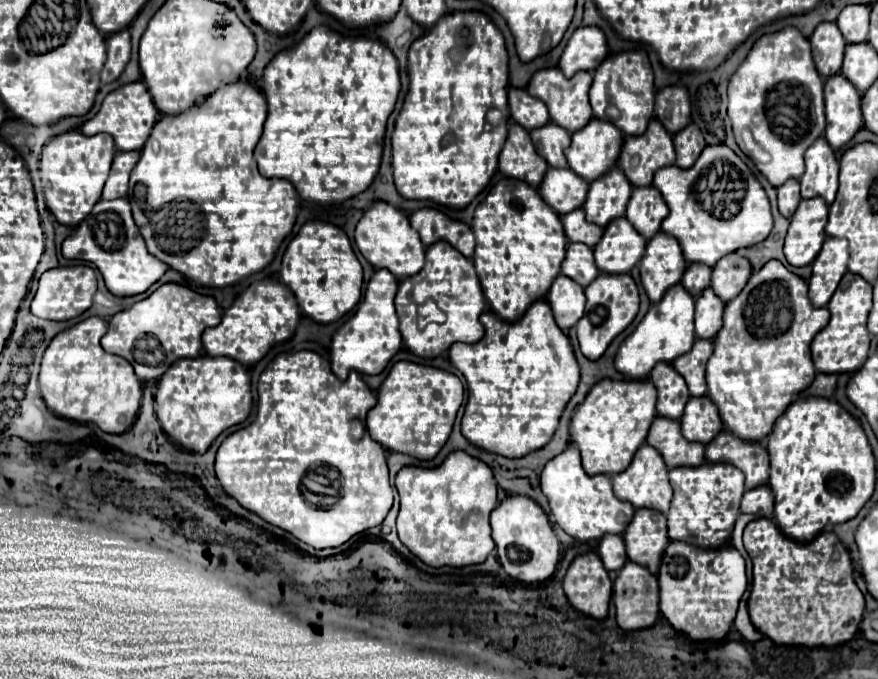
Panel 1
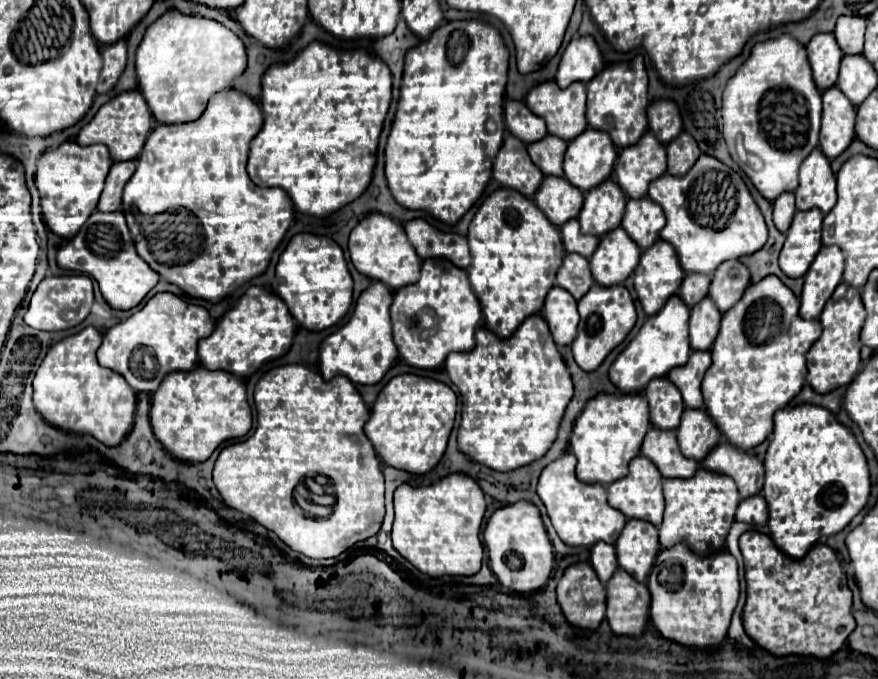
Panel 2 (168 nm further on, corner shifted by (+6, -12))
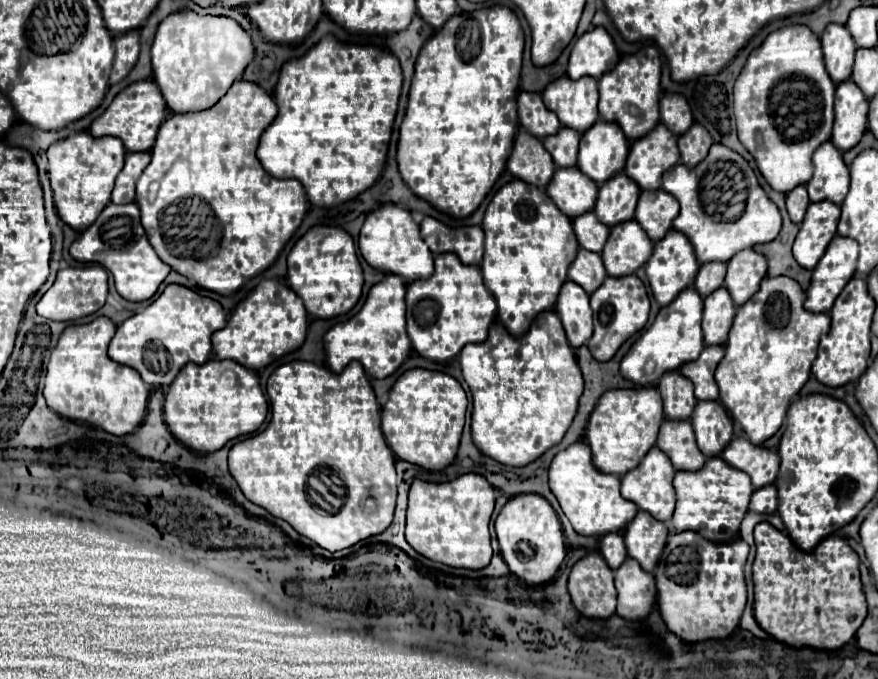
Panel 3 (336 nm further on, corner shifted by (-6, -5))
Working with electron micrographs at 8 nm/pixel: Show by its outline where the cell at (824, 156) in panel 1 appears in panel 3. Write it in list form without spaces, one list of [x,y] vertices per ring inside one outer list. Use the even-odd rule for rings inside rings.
[[[830,141],[822,143],[812,157],[814,177],[806,185],[810,199],[832,201],[840,205],[850,186],[849,168],[842,161],[842,151],[838,151]]]

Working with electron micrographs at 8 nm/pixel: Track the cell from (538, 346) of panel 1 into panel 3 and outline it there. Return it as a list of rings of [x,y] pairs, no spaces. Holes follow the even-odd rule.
[[[542,311],[534,319],[526,337],[514,337],[504,329],[502,323],[494,323],[484,343],[470,343],[460,351],[459,363],[464,381],[472,391],[472,439],[484,455],[502,465],[524,467],[562,441],[576,415],[584,381],[574,357],[574,349],[570,347],[562,323],[554,311]]]

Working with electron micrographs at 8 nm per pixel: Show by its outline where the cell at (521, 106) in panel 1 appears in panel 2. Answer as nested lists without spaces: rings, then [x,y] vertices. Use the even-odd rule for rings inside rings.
[[[508,100],[504,106],[504,116],[508,130],[526,144],[538,142],[538,138],[544,138],[548,134],[542,118],[532,114],[524,102]]]

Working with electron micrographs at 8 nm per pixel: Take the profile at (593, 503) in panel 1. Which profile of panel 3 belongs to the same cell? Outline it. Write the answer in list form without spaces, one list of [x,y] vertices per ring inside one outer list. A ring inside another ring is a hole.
[[[584,441],[570,445],[552,459],[550,491],[556,495],[564,515],[570,519],[574,531],[580,535],[600,537],[606,533],[622,533],[638,513],[638,507],[620,495],[620,477],[600,473],[592,465],[590,447]]]

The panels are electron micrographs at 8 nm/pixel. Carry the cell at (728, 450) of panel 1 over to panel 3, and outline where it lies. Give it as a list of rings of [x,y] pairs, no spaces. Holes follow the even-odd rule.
[[[744,437],[732,439],[728,443],[728,447],[722,451],[722,459],[728,465],[748,473],[754,489],[760,489],[764,485],[774,483],[774,479],[778,475],[778,465],[780,465],[778,453],[774,453],[766,447],[752,445]]]

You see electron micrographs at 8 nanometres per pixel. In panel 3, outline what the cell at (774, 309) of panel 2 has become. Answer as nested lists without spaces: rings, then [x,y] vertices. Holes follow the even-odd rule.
[[[764,277],[760,291],[754,293],[744,305],[738,307],[730,337],[726,343],[726,355],[716,369],[716,383],[720,387],[720,401],[734,421],[738,421],[754,445],[762,445],[782,425],[786,409],[792,397],[804,387],[810,377],[810,367],[816,359],[820,337],[830,329],[828,313],[810,313],[804,309],[806,293],[798,281],[790,277]]]

